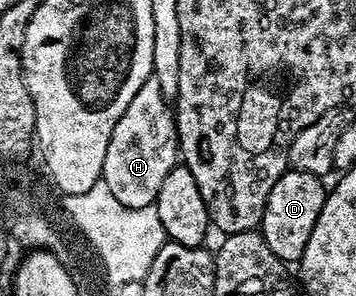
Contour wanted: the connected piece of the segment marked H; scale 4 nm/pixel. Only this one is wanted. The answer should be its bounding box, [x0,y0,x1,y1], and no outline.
[102,76,178,208]

